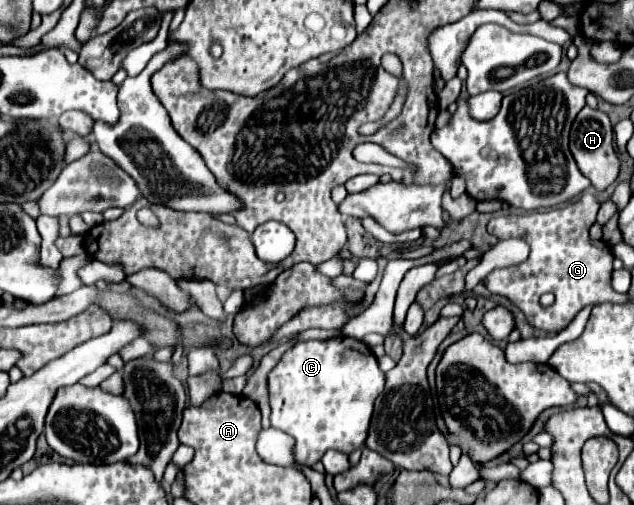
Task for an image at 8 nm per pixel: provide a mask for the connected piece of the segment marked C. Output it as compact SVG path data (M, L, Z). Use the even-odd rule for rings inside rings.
M335 337L327 341L305 341L289 349L275 369L269 373L269 401L271 401L271 427L295 437L295 459L303 465L315 465L327 449L345 455L361 449L367 439L373 403L383 393L385 375L377 365L371 349L351 337Z

